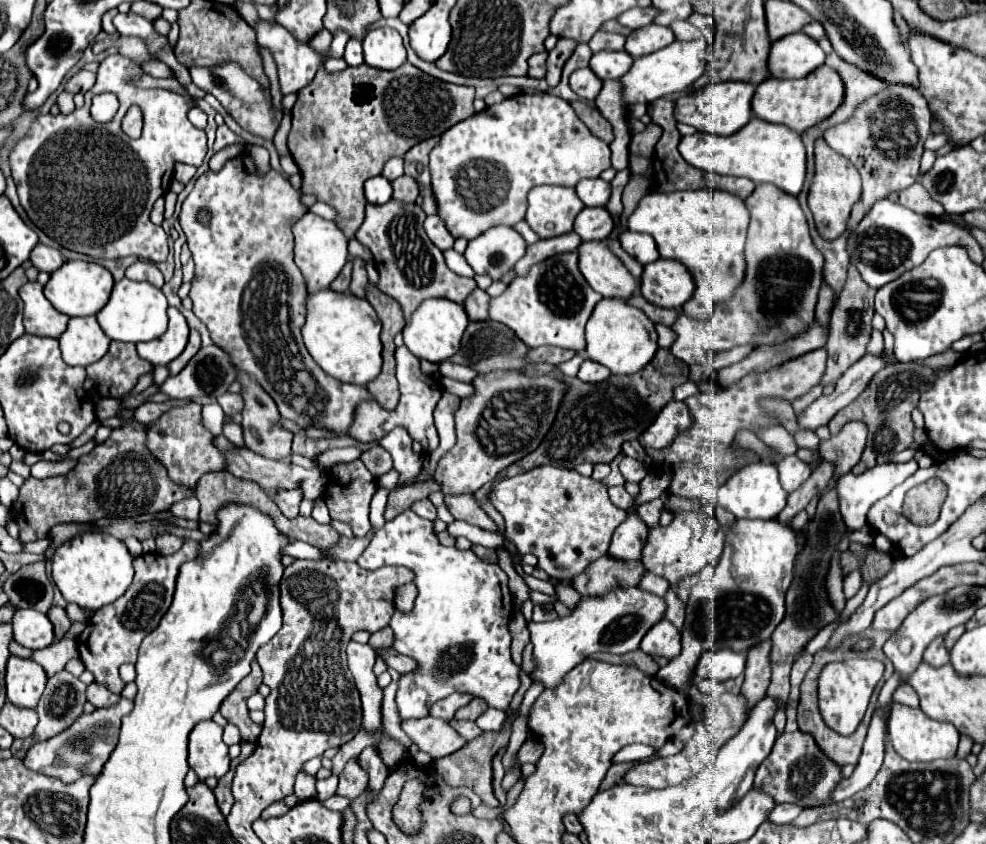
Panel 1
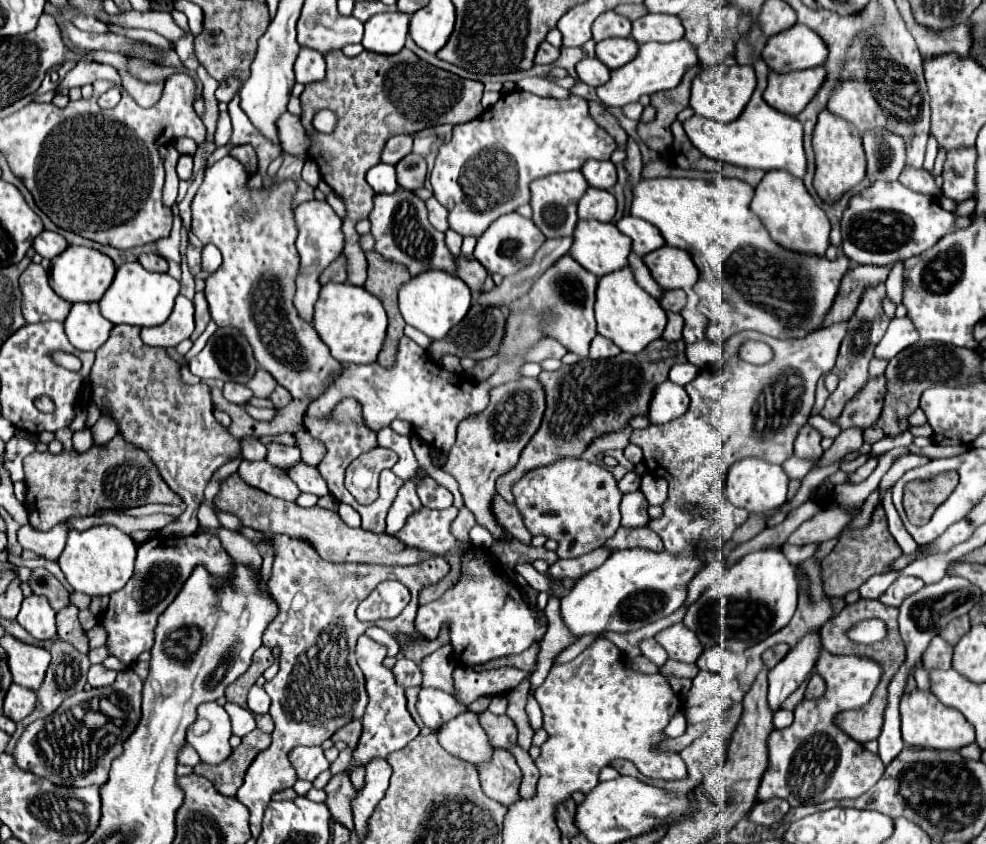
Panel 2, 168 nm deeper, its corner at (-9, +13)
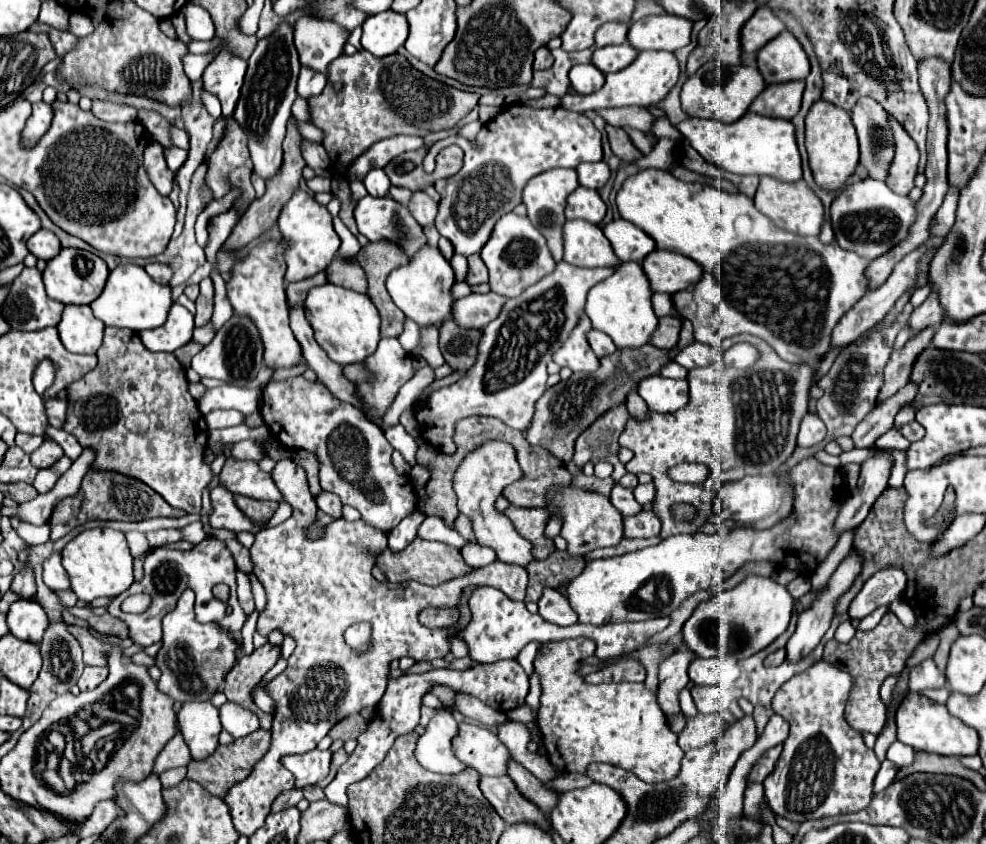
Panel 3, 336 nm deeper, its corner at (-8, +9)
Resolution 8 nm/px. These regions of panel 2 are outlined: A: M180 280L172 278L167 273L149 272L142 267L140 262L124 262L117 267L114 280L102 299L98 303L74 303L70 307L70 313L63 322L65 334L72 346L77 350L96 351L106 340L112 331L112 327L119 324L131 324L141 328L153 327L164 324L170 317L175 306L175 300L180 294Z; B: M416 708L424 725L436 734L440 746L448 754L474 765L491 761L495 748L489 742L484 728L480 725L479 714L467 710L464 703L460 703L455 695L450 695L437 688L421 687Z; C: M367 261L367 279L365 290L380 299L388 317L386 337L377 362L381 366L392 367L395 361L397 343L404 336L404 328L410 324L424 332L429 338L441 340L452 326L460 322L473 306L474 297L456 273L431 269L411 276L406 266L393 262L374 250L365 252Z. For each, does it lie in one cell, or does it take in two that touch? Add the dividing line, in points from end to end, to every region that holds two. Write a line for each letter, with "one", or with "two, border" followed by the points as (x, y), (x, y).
A: two, border (98, 303), (99, 313), (114, 325)
B: two, border (467, 710), (448, 720), (435, 733)
C: two, border (411, 276), (397, 291), (398, 309), (406, 324)

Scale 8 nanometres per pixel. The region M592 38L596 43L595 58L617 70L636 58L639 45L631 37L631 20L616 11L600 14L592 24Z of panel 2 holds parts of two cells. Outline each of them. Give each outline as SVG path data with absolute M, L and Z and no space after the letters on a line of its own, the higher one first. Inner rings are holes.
M606 11L600 14L592 24L592 38L594 42L601 42L608 38L631 37L631 20L616 11Z
M608 38L596 43L595 58L609 68L609 70L617 70L628 64L636 58L639 45L634 38Z

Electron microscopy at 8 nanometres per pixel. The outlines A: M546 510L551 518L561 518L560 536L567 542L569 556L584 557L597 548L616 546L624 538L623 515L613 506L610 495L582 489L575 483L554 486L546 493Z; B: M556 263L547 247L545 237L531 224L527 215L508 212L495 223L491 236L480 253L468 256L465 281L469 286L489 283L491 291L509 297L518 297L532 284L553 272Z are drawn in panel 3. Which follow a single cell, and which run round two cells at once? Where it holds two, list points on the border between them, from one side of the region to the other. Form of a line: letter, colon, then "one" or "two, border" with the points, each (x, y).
A: one
B: two, border (480, 253), (479, 257), (487, 269), (488, 282)

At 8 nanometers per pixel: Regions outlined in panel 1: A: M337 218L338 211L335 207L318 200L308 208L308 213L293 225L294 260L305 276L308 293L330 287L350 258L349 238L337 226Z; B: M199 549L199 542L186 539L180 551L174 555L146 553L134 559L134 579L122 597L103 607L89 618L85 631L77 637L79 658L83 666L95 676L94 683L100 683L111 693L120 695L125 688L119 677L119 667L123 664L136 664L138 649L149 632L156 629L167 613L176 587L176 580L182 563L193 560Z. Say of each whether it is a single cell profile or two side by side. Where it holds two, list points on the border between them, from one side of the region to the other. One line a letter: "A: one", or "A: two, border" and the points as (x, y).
A: two, border (308, 211), (310, 210), (335, 222)
B: one

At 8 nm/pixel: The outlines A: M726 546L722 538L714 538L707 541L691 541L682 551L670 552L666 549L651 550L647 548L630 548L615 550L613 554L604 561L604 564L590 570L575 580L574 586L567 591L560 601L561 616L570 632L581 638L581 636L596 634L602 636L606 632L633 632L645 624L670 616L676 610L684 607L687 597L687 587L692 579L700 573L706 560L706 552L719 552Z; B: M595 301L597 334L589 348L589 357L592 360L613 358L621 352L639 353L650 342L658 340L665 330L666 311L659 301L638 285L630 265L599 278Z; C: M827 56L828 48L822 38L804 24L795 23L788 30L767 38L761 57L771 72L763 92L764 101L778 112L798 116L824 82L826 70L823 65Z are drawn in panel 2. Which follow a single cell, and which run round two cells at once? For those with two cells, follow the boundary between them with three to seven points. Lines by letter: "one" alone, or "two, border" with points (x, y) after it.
A: one
B: two, border (597, 333), (607, 337), (621, 351)
C: two, border (822, 66), (816, 65), (784, 73), (771, 71)

